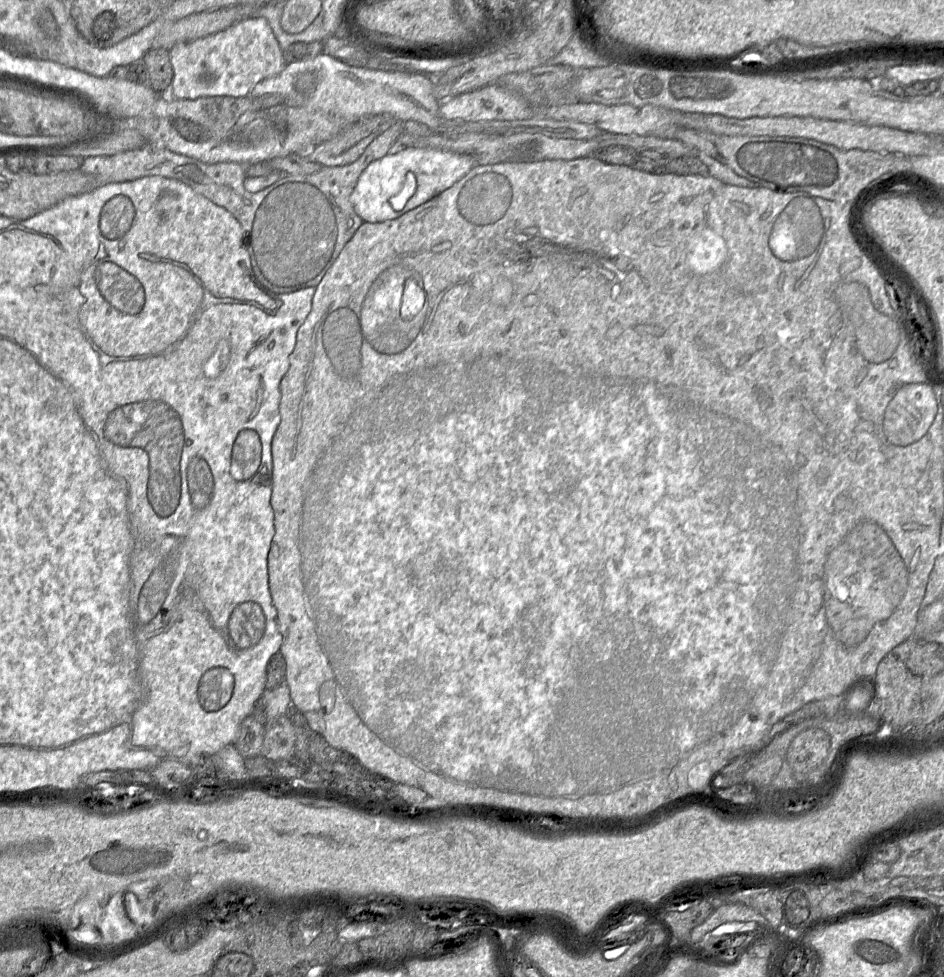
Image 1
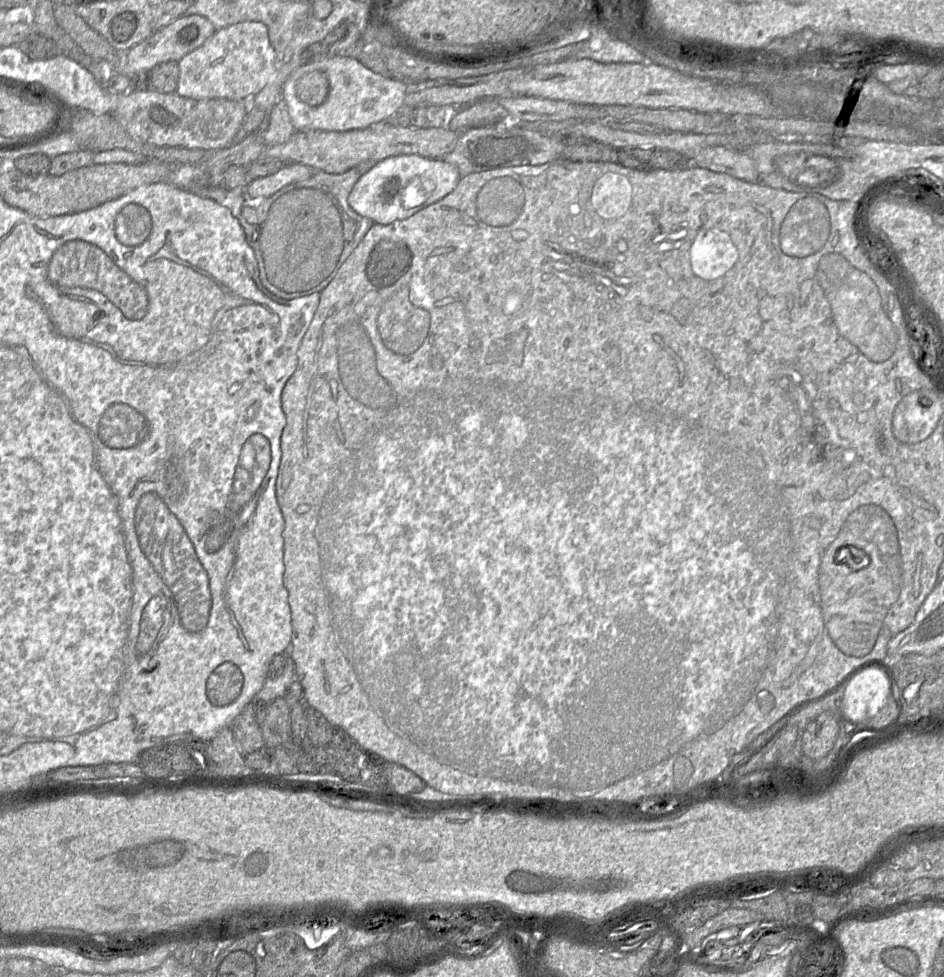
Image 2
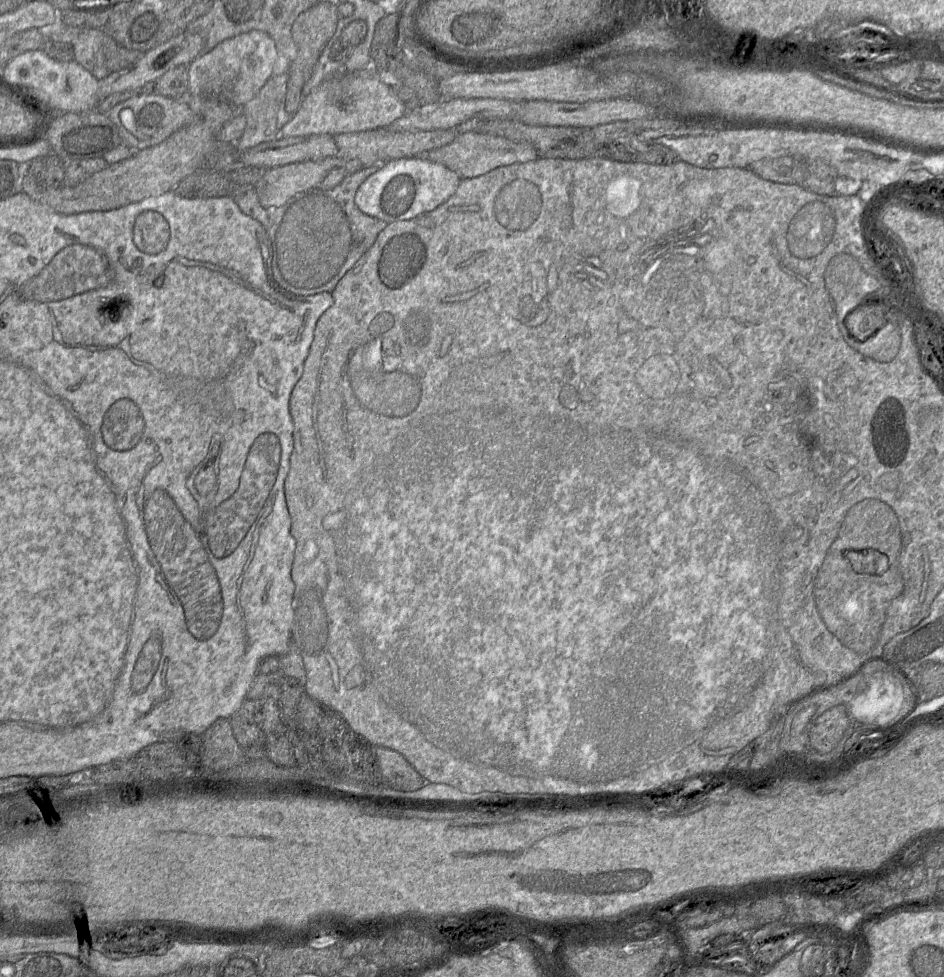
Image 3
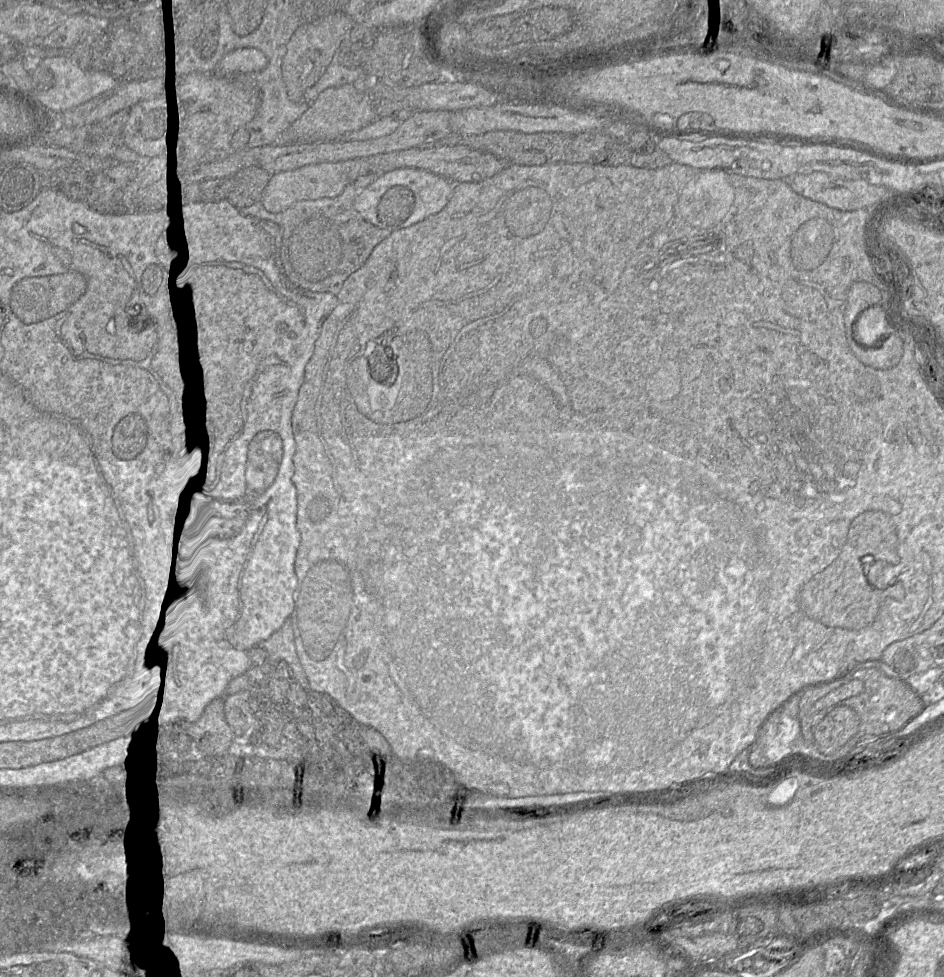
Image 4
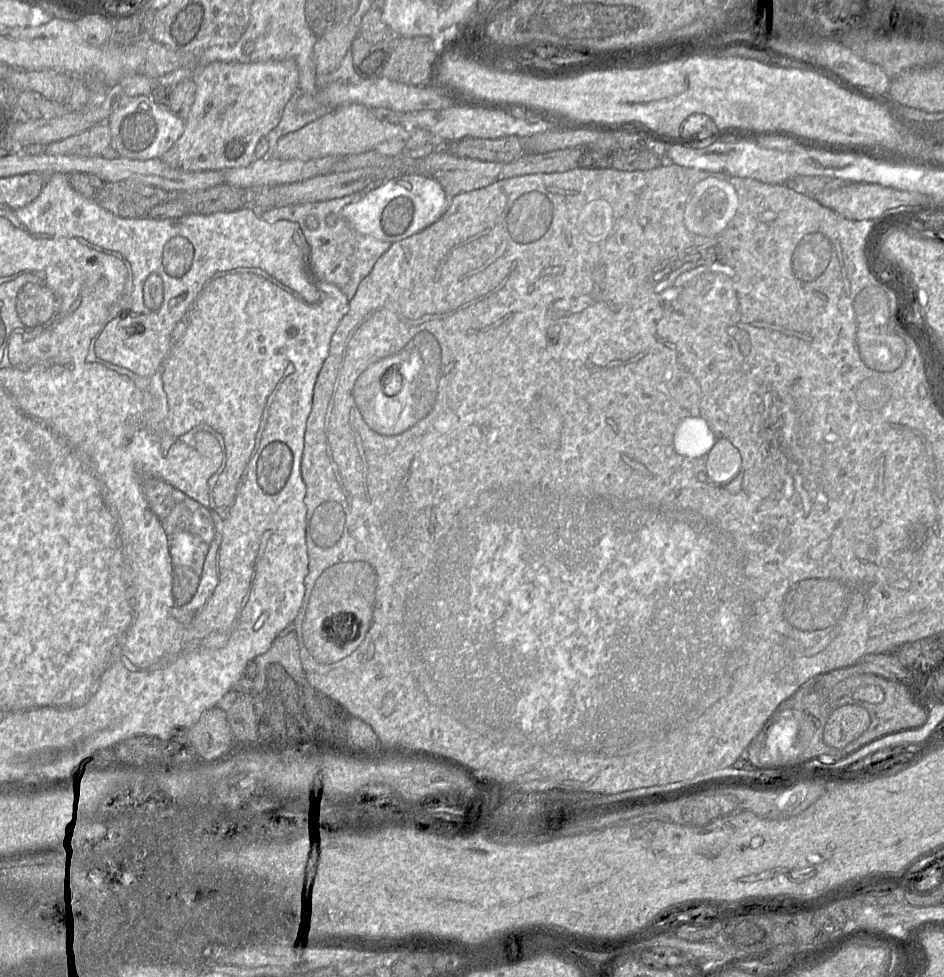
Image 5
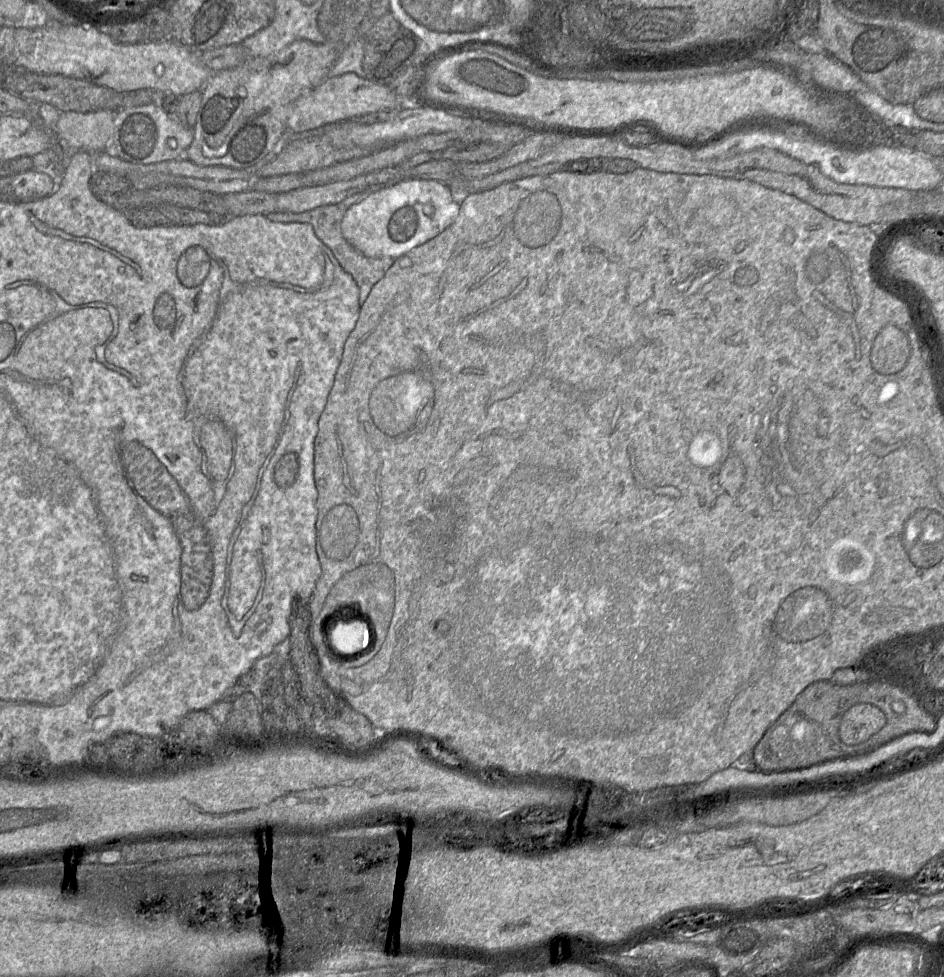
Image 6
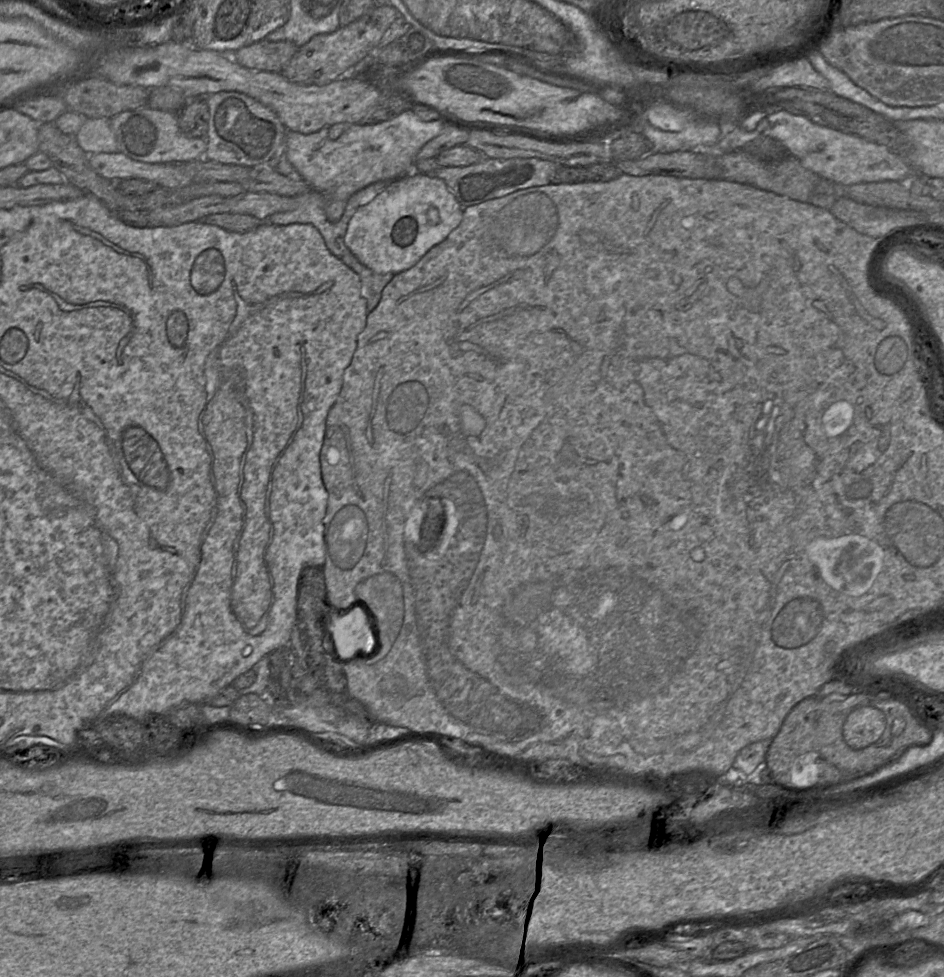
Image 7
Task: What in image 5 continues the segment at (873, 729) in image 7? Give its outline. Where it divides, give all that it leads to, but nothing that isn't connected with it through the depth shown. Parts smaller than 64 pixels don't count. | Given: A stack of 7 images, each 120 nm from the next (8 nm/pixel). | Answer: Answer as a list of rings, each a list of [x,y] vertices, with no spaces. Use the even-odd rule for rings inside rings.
[[[847,704],[835,709],[827,720],[823,741],[835,749],[842,749],[863,734],[870,725],[870,715],[859,705]]]

